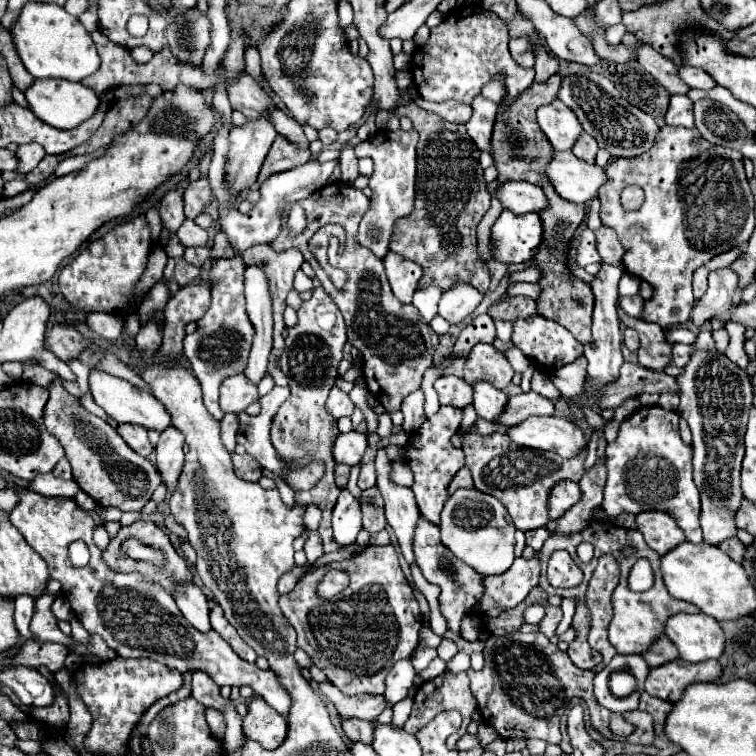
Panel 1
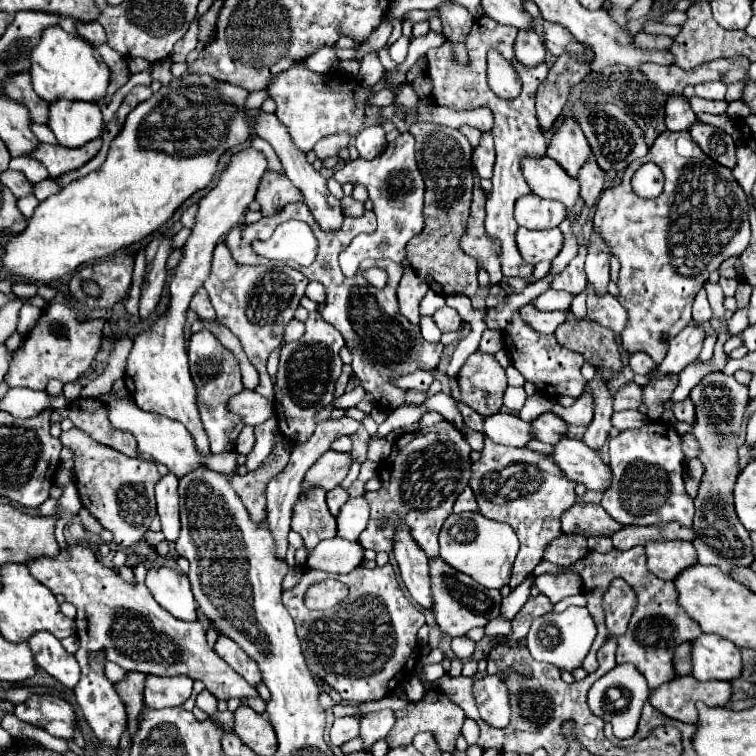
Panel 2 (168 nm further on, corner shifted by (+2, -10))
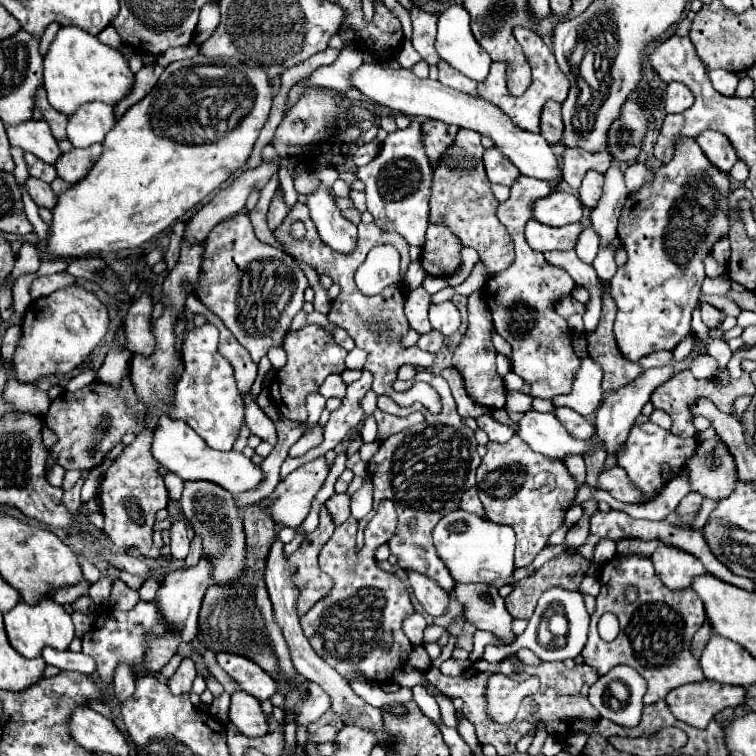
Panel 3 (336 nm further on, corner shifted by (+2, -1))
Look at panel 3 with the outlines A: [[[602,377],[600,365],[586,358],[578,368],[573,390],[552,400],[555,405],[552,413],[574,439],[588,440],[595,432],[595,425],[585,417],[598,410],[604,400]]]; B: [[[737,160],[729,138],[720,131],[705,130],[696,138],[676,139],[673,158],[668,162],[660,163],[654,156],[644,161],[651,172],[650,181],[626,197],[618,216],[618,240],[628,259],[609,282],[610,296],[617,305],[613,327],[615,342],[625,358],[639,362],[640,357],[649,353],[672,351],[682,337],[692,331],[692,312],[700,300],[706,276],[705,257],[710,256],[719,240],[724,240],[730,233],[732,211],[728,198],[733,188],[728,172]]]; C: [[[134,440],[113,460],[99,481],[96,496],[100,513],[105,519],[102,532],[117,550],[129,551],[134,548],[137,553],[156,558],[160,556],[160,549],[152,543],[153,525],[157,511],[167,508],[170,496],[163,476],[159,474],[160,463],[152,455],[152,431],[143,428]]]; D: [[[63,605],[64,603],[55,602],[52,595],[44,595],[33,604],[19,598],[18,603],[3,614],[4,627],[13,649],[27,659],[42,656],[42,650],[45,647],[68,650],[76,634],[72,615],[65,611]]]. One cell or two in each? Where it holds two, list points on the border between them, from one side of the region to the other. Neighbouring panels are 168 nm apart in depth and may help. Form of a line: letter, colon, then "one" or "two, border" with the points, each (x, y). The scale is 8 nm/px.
A: two, border (554, 407), (568, 406), (584, 417)
B: two, border (696, 138), (696, 142), (708, 160), (721, 171), (727, 173)
C: one
D: one

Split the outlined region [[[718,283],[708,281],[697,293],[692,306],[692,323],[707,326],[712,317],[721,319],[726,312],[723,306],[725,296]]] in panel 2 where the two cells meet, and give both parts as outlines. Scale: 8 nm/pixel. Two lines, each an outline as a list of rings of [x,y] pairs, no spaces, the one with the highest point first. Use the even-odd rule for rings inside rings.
[[[708,281],[704,285],[704,288],[706,290],[709,305],[712,308],[712,314],[714,314],[714,317],[721,319],[727,314],[726,308],[723,306],[726,297],[723,295],[722,287],[718,283],[711,283],[711,281]]]
[[[703,287],[700,293],[697,293],[696,298],[694,298],[692,306],[692,323],[697,323],[705,327],[712,317],[714,317],[714,314],[712,314],[712,308],[709,305],[706,290]]]

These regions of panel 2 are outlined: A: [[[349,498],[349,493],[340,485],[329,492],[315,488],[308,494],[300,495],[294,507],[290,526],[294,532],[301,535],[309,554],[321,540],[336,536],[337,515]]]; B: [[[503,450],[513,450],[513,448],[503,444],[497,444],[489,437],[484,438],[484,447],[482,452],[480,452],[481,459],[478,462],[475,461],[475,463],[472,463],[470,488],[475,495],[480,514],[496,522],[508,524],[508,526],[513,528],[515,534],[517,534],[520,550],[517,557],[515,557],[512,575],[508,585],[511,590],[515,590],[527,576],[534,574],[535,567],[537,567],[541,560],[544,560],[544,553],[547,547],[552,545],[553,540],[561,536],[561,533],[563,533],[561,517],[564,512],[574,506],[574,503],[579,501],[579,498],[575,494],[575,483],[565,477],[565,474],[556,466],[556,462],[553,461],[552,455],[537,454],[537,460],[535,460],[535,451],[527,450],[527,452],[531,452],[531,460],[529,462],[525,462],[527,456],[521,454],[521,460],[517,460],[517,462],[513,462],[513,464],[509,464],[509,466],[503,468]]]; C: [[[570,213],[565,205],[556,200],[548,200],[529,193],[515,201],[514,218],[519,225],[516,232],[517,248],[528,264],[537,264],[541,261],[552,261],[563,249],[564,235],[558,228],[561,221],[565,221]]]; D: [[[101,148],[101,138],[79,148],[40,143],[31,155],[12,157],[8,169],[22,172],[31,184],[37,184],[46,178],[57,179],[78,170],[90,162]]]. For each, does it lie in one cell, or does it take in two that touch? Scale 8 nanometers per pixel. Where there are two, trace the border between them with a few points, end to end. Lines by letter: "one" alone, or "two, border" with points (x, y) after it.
A: two, border (326, 492), (326, 506), (328, 511), (336, 518)
B: one
C: two, border (519, 227), (522, 226), (529, 229), (557, 228)
D: two, border (29, 156), (34, 157), (46, 169), (49, 176)

